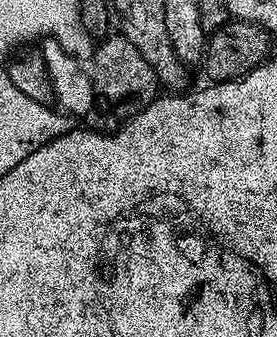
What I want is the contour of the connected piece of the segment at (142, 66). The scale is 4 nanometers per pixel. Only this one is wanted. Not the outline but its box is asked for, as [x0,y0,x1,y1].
[89,34,160,118]

